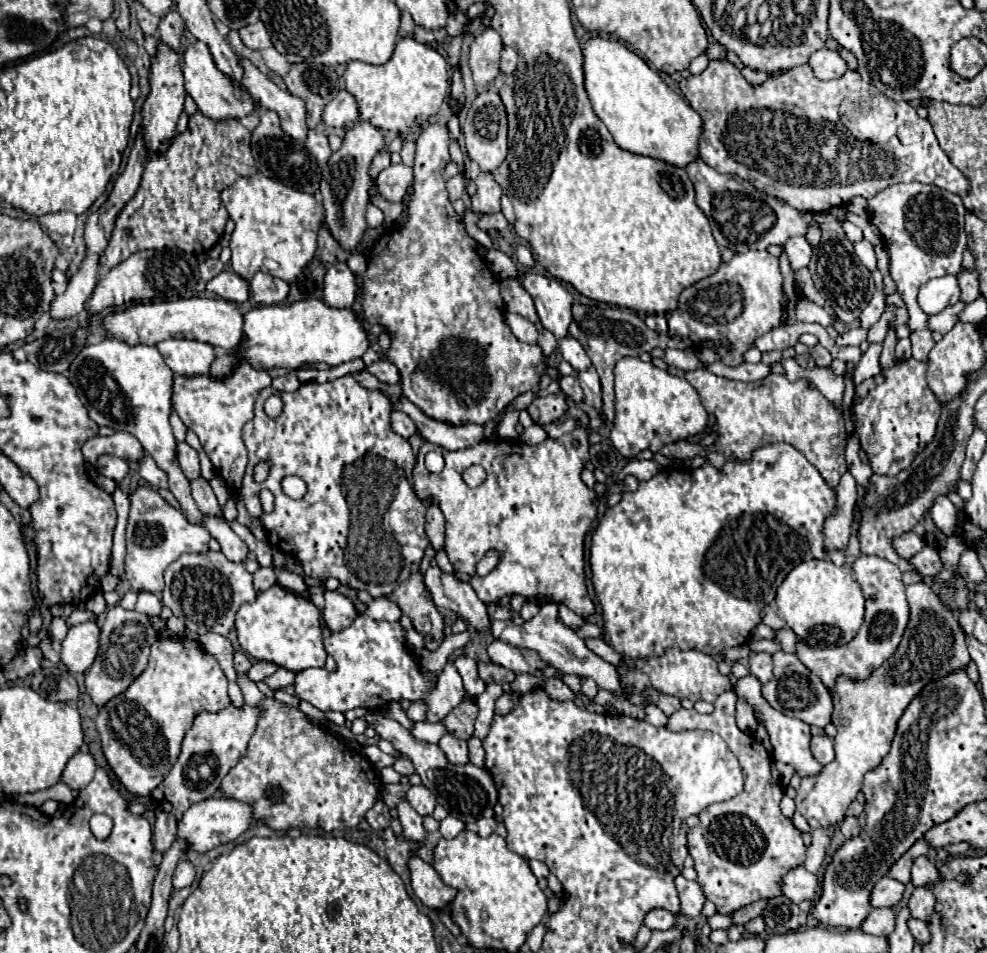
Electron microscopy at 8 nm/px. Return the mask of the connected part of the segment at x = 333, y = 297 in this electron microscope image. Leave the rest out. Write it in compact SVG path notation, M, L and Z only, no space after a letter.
M336 263L328 269L324 279L324 301L332 307L352 307L358 295L356 273L348 263Z

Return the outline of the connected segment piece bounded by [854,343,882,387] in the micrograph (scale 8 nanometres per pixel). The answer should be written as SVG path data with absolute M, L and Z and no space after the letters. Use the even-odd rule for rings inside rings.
M874 343L868 347L868 351L862 355L860 363L854 369L854 385L862 385L862 381L874 377L880 373L880 343Z

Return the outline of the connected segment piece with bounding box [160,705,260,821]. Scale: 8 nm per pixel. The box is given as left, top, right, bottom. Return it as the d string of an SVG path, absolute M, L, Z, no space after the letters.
M226 707L220 713L200 713L194 719L192 729L188 731L184 743L182 743L182 753L172 767L172 771L164 777L164 783L160 785L164 793L164 801L168 803L168 811L180 821L184 811L208 797L212 797L224 779L224 775L240 761L240 757L246 753L248 741L256 729L258 721L258 707L248 707L236 709L236 707Z

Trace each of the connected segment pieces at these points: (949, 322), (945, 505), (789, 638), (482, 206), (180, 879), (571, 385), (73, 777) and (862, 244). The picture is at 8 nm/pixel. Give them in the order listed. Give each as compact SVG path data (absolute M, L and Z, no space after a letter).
M956 303L952 307L946 307L942 313L932 315L930 317L930 329L940 331L942 335L948 333L948 329L952 329L952 325L956 323L956 313L960 313L962 309L964 309L964 303Z
M938 497L938 499L934 501L934 505L930 507L928 515L930 515L932 523L934 523L940 531L944 531L946 535L956 533L956 529L958 529L956 509L954 509L954 505L952 505L946 497Z
M784 627L784 629L776 631L776 637L778 637L778 641L780 641L782 651L786 651L786 653L792 653L792 651L794 651L794 645L796 645L798 637L796 637L796 633L794 633L790 627Z
M480 173L474 179L478 191L472 197L472 211L474 213L498 213L500 211L500 197L502 191L494 181L492 173Z
M182 859L174 871L174 877L172 877L172 885L174 889L184 889L184 887L190 887L196 879L196 869L194 865L188 861L188 859Z
M562 377L562 379L560 379L560 389L562 389L564 395L566 395L568 399L572 399L574 403L584 401L584 393L582 393L576 377Z
M78 751L66 765L64 773L62 773L62 781L74 789L74 791L80 791L84 789L92 777L94 777L94 771L96 771L96 761L90 753L82 753Z
M866 239L856 241L856 243L854 243L854 251L856 251L856 255L860 257L860 261L862 261L870 271L876 269L876 255L874 255L872 243L868 243Z

